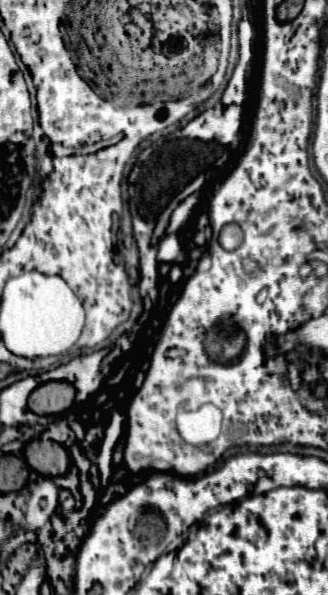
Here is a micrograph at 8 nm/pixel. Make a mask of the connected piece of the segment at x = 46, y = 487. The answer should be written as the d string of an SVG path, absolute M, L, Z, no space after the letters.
M38 477L28 485L30 498L27 500L25 523L23 529L37 531L49 522L49 517L55 513L59 505L59 489L55 481L48 477Z

